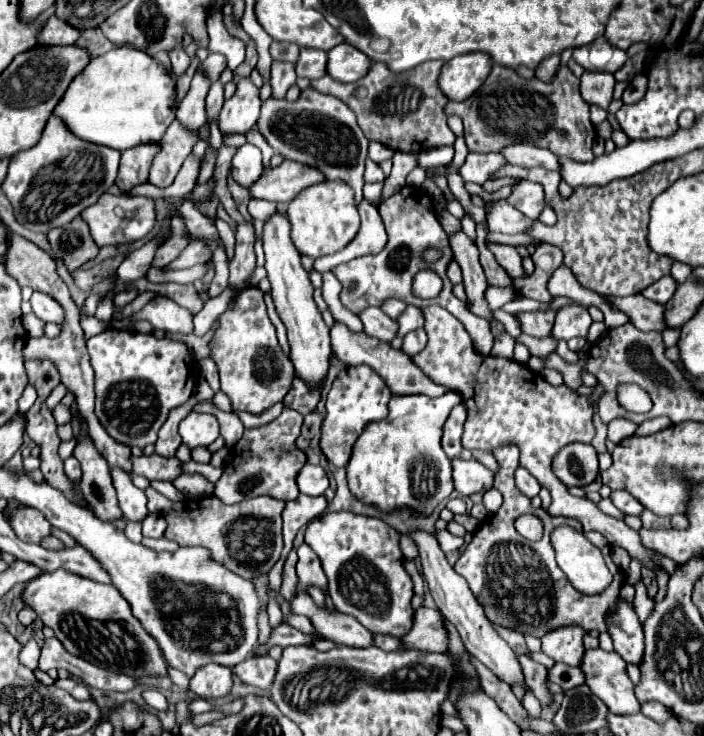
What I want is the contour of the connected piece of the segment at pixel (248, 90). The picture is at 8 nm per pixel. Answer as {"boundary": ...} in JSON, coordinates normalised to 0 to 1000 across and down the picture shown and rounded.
{"boundary":[[[342,106],[337,111],[337,122],[331,133],[320,136],[314,147],[314,155],[311,155],[314,179],[348,182],[357,171],[362,171],[368,160],[368,147],[371,147],[368,120],[357,111],[357,106]]]}

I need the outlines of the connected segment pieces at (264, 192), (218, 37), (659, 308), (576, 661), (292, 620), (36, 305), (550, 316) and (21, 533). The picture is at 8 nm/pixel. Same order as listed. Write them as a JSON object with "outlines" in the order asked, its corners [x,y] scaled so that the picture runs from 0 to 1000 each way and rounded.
{"outlines":[[[[402,217],[391,228],[376,228],[374,239],[357,255],[351,255],[351,261],[365,272],[411,277],[430,255],[459,245],[462,239],[450,228],[416,217]]],[[[301,10],[294,23],[294,43],[297,60],[294,65],[284,65],[278,69],[278,77],[287,84],[298,72],[317,73],[322,79],[322,90],[334,95],[348,82],[348,57],[328,49],[317,33],[317,19],[310,10]]],[[[902,399],[902,402],[859,402],[862,410],[874,418],[882,421],[893,438],[908,446],[908,448],[942,448],[942,424],[945,416],[942,413],[930,413],[925,408],[919,408],[913,399]]],[[[800,851],[768,867],[771,886],[783,891],[788,899],[800,899],[808,905],[828,902],[828,864],[834,859],[822,851]]],[[[396,815],[396,821],[399,821],[399,832],[402,832],[402,842],[405,842],[408,848],[413,848],[416,853],[425,853],[428,859],[433,859],[433,861],[439,861],[439,864],[445,864],[445,861],[447,861],[447,867],[453,864],[450,870],[459,870],[459,864],[447,859],[445,848],[442,848],[442,842],[439,842],[436,837],[416,837],[416,834],[411,832],[411,818],[402,818],[402,815]]],[[[47,397],[44,416],[47,416],[47,427],[53,432],[58,432],[61,438],[75,438],[75,440],[87,443],[92,435],[92,424],[84,416],[84,410],[72,408],[72,402],[67,402],[61,397]]],[[[763,421],[763,424],[737,424],[734,432],[743,440],[743,451],[760,459],[777,459],[786,448],[788,424],[786,421]]],[[[27,690],[16,698],[16,717],[24,720],[24,731],[41,739],[58,739],[61,731],[72,728],[72,712],[50,690]]]]}

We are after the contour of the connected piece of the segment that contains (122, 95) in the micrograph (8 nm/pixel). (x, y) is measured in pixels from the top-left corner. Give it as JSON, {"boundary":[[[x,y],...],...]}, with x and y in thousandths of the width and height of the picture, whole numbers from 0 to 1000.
{"boundary":[[[172,63],[155,68],[146,76],[129,79],[118,98],[112,98],[107,109],[101,109],[95,125],[89,128],[89,136],[84,136],[75,155],[84,158],[92,166],[92,171],[115,190],[155,198],[161,204],[178,204],[209,193],[226,193],[237,171],[249,163],[249,155],[243,149],[246,141],[249,141],[246,111],[240,98],[229,90],[229,84],[189,63]]]}

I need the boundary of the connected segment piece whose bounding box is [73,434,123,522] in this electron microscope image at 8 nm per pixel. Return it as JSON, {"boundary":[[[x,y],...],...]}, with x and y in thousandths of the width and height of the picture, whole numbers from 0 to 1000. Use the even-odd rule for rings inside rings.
{"boundary":[[[112,590],[112,603],[109,603],[104,620],[115,628],[118,649],[112,655],[112,663],[115,663],[121,682],[132,693],[132,698],[141,707],[152,707],[152,709],[172,707],[175,698],[169,696],[166,668],[158,658],[155,630],[135,611],[132,601],[121,590]]]}

